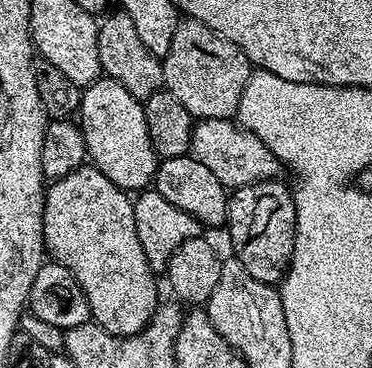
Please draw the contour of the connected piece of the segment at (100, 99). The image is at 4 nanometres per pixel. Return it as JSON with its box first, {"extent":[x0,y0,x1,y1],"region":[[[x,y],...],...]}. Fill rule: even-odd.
{"extent":[79,76,159,192],"region":[[[104,76],[81,91],[79,125],[85,137],[87,158],[111,184],[126,192],[140,192],[157,176],[159,161],[147,133],[147,116],[142,99],[131,96],[123,84]]]}

